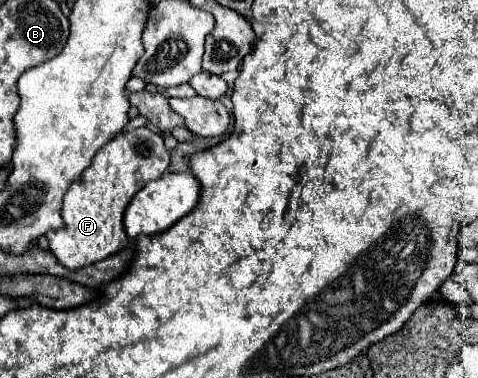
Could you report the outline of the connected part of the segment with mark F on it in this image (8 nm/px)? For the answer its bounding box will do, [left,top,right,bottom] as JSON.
[46,127,170,269]

